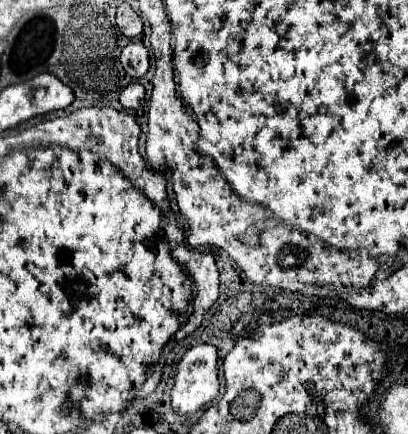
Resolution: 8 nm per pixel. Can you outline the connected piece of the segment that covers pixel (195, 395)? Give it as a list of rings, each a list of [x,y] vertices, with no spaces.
[[[202,343],[186,351],[178,365],[171,392],[172,409],[178,415],[196,413],[220,393],[218,351],[214,345]]]

